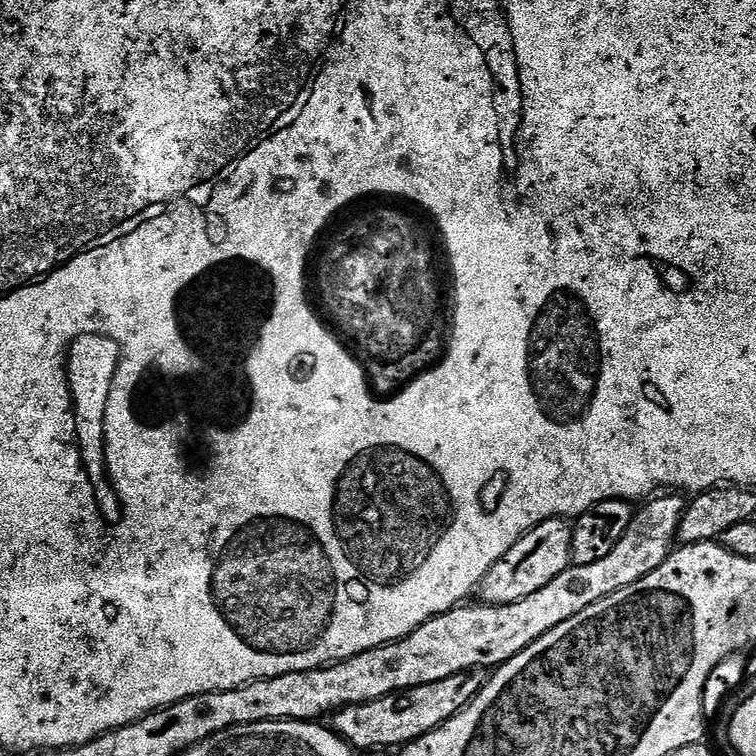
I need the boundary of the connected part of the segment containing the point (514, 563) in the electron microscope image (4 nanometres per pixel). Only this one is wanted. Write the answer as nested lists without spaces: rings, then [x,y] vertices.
[[[567,519],[547,520],[531,528],[510,550],[494,562],[494,566],[484,575],[479,586],[478,596],[486,604],[513,604],[538,594],[542,586],[550,586],[558,574],[573,567],[572,562],[572,524]]]

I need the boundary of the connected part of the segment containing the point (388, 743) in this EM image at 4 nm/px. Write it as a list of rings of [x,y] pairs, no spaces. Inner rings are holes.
[[[483,671],[454,674],[442,682],[430,682],[426,686],[414,686],[401,692],[378,698],[374,702],[355,704],[339,709],[331,717],[330,727],[353,749],[368,752],[371,748],[392,748],[410,744],[419,736],[441,728],[450,718],[458,715],[479,694],[486,683]]]

